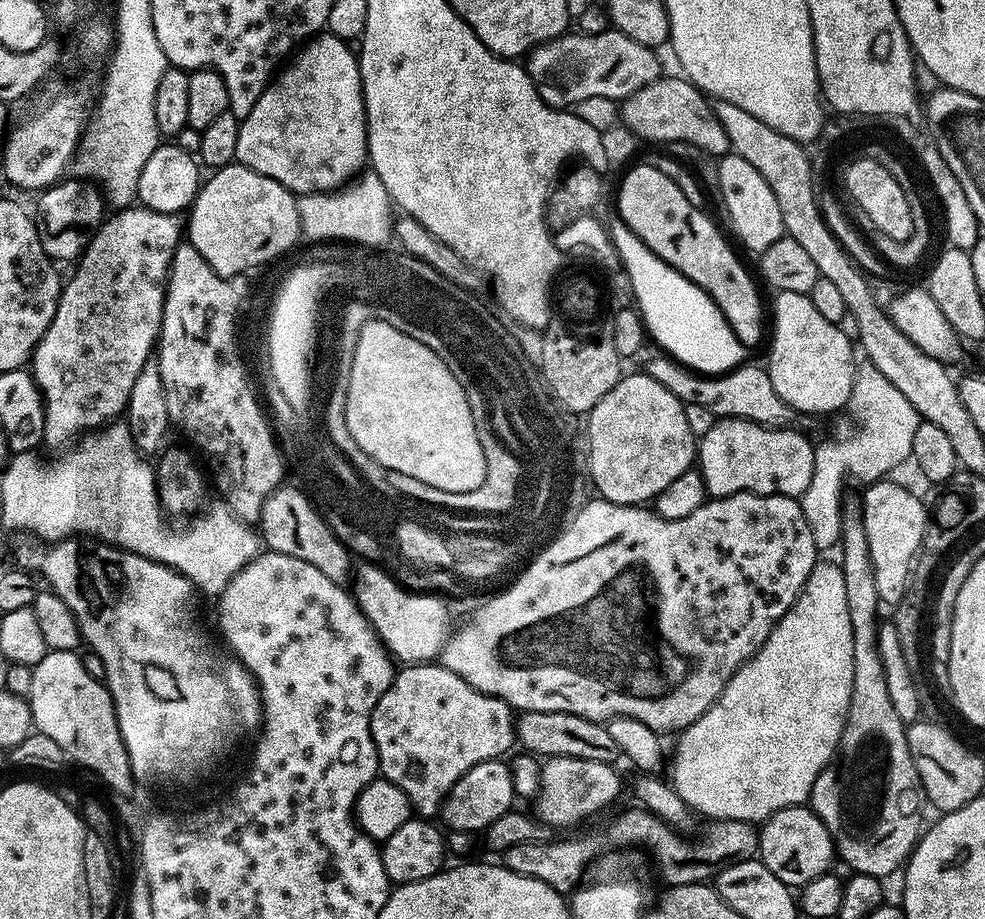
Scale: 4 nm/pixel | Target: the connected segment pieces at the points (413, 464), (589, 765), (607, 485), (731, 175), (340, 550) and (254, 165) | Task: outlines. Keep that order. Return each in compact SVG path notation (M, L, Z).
M383 318L366 320L353 350L346 394L346 424L359 451L376 461L383 469L410 474L412 480L426 482L443 492L462 494L478 490L486 478L486 458L478 442L476 419L470 410L462 380L452 373L443 355L416 341L408 333L388 324Z
M547 757L540 765L540 790L534 797L534 815L553 830L572 828L587 816L596 816L620 792L620 776L612 764L586 758Z
M640 371L633 376L621 375L614 390L587 413L592 483L603 499L615 504L647 505L678 474L693 467L698 438L686 422L684 405L662 382L654 382Z
M729 154L719 157L714 173L716 184L720 187L720 196L724 199L724 208L728 211L728 220L736 231L736 236L749 248L753 254L759 254L766 250L766 246L774 246L780 237L785 235L782 214L778 211L778 198L774 198L774 190L746 162L746 158Z
M281 486L268 495L266 502L260 507L258 532L271 551L290 554L294 558L302 558L302 562L310 562L310 566L322 570L322 574L326 574L330 582L344 584L353 571L354 560L348 546L335 536L317 507L299 487Z
M320 34L309 39L291 57L292 65L288 69L285 67L269 83L258 102L254 102L254 110L250 110L248 119L240 121L236 147L239 163L266 178L274 178L274 182L293 194L326 193L339 189L365 167L368 160L368 115L364 112L360 61L357 53L348 48L351 47L338 37Z

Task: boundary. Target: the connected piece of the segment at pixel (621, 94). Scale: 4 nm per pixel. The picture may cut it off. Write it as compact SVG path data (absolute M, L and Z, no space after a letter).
M609 30L593 36L572 35L565 34L539 44L532 49L529 64L526 64L526 75L533 85L539 86L540 98L549 108L564 110L597 96L623 102L662 75L657 49L642 46L642 42L634 42L634 38L626 34Z

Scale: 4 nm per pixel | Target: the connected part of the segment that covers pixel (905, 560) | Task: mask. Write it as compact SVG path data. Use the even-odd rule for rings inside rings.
M887 478L867 485L863 491L864 525L870 542L870 558L874 562L874 583L878 586L881 605L895 606L908 590L914 561L922 548L920 543L926 540L924 527L930 524L930 512L924 509L923 499L914 497Z

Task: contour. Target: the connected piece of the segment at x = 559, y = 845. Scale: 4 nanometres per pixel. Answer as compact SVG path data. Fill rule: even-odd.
M636 806L633 812L624 812L617 820L609 822L608 829L604 832L604 840L600 836L584 836L581 840L553 838L522 842L518 846L510 846L503 852L502 863L505 868L514 870L514 874L522 874L526 878L538 878L538 882L546 882L546 886L550 886L558 893L571 894L581 887L588 863L595 858L596 852L603 850L604 844L614 850L624 850L624 842L631 842L634 846L634 838L644 836L644 832L646 832L646 810Z

